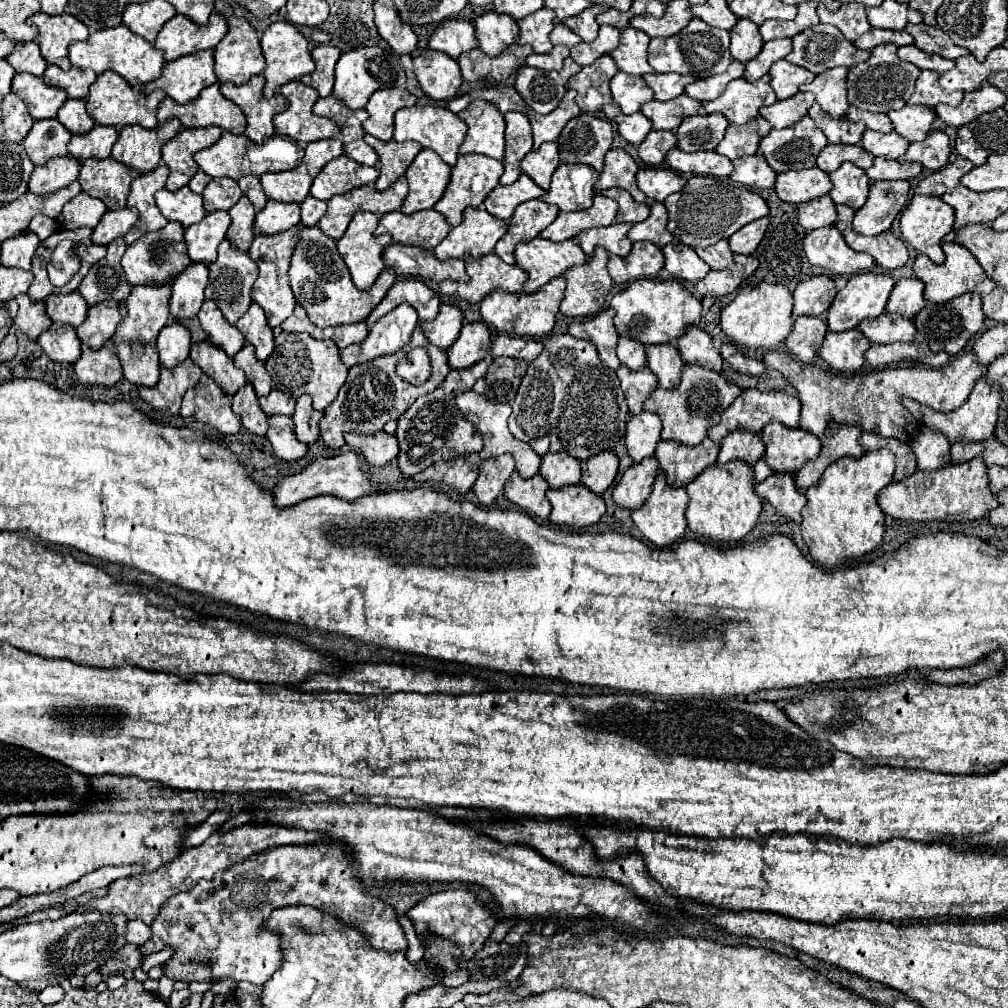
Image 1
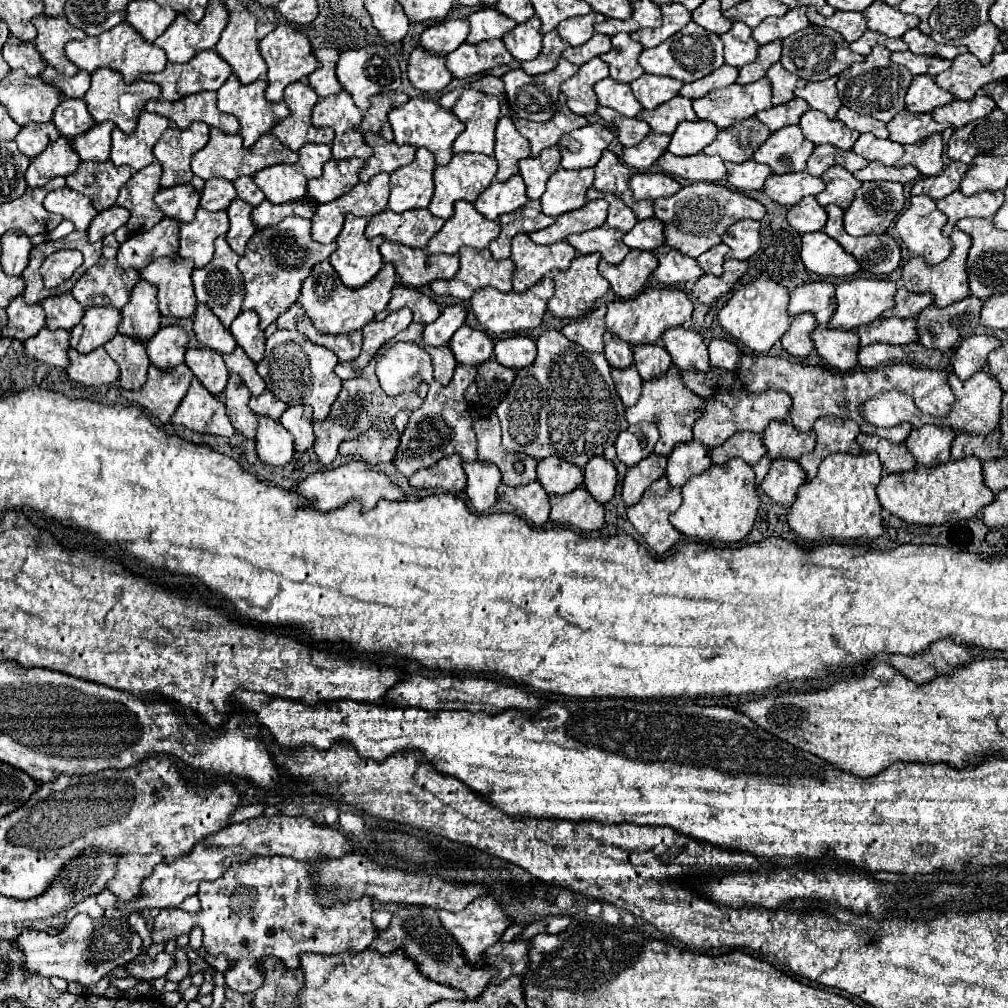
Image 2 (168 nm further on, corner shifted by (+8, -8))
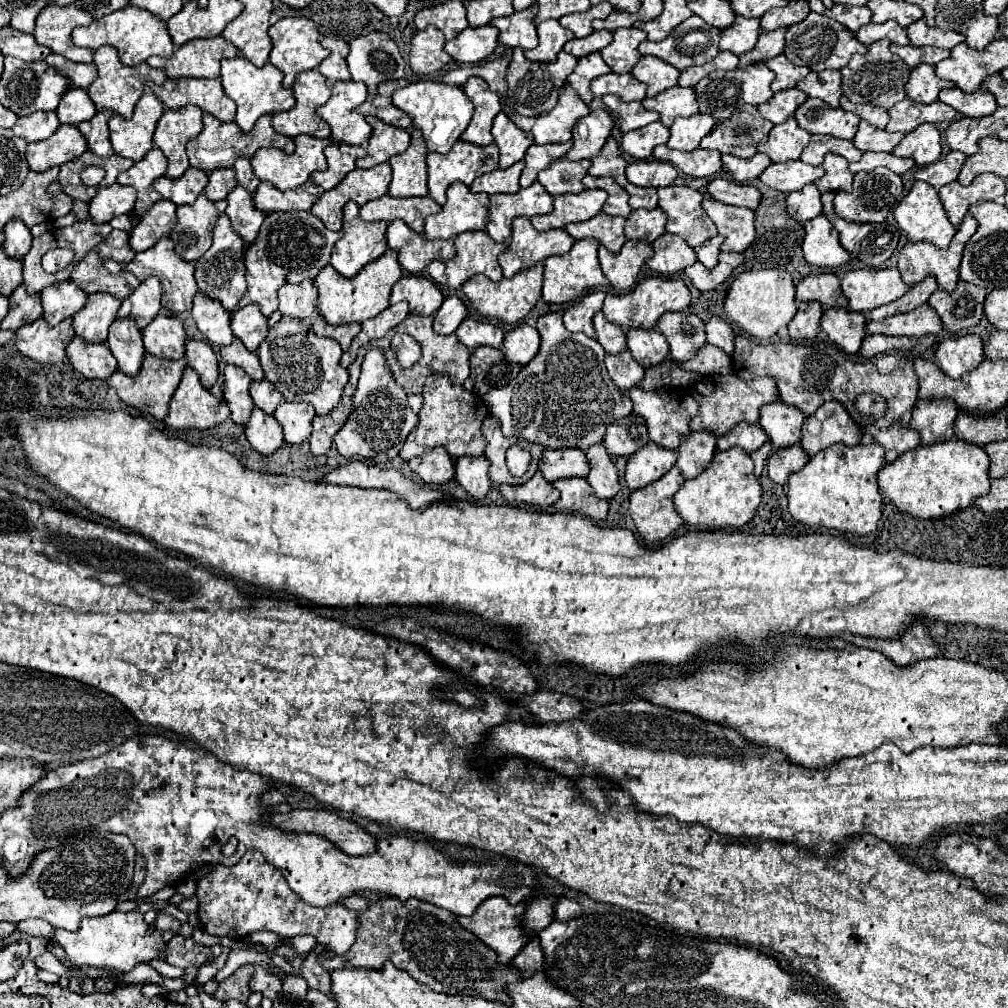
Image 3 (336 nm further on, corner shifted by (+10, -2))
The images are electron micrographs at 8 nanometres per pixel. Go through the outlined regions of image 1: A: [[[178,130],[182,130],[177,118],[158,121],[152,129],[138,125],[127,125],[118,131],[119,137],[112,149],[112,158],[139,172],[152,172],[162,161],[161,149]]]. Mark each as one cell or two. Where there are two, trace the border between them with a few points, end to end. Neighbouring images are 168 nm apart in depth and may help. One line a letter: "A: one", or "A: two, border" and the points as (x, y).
A: one

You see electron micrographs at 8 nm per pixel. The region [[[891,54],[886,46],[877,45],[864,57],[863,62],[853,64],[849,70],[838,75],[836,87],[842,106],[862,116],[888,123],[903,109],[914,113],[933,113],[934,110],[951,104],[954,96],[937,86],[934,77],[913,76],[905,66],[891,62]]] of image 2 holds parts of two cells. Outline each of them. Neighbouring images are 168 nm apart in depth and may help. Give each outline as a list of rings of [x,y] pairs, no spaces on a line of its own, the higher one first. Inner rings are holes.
[[[877,45],[864,57],[863,62],[853,64],[849,70],[838,75],[836,87],[842,106],[884,123],[905,109],[905,94],[914,76],[905,66],[891,62],[891,54],[886,46]]]
[[[927,75],[914,76],[905,94],[905,109],[914,113],[933,113],[934,110],[951,104],[952,94],[941,89],[934,77]]]

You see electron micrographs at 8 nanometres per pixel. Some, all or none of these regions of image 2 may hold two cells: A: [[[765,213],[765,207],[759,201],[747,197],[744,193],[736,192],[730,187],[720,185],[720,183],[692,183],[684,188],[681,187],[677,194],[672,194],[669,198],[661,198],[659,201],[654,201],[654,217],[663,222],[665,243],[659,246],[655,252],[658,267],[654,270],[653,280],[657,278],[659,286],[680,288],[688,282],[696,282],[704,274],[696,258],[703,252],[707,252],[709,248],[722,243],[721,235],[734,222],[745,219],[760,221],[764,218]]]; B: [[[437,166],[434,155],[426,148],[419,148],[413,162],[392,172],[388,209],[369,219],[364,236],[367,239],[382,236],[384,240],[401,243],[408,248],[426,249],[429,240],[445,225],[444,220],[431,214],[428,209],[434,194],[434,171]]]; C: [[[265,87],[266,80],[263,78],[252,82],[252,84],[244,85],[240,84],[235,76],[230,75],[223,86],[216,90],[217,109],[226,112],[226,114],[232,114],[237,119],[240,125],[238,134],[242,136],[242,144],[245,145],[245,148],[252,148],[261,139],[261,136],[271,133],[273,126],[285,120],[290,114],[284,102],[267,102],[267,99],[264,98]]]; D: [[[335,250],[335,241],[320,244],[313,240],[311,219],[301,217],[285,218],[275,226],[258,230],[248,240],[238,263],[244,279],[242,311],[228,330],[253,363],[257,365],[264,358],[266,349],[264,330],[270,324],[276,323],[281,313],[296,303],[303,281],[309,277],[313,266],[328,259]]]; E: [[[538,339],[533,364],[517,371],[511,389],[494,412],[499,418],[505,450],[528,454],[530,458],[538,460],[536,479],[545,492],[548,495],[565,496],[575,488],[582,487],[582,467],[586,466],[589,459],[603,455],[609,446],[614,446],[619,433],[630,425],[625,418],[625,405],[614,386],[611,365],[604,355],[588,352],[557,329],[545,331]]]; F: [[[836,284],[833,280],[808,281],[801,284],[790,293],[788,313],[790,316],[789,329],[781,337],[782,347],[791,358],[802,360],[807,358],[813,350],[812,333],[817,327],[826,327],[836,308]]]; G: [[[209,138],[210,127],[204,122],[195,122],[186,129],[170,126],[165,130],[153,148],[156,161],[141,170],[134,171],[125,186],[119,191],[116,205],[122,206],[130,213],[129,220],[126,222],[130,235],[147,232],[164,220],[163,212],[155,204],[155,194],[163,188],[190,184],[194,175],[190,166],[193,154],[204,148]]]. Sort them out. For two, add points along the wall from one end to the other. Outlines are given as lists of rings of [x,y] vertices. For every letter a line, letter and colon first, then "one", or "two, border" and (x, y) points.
A: two, border (665, 243), (680, 251), (695, 259)
B: two, border (388, 209), (396, 213), (422, 207), (427, 209)
C: one
D: two, border (242, 311), (253, 310), (259, 319), (258, 326), (263, 331)
E: two, border (538, 461), (545, 457), (555, 456), (572, 462), (581, 468)
F: two, border (791, 319), (799, 313), (809, 312), (818, 326)
G: two, border (157, 160), (162, 169), (159, 179), (160, 188)

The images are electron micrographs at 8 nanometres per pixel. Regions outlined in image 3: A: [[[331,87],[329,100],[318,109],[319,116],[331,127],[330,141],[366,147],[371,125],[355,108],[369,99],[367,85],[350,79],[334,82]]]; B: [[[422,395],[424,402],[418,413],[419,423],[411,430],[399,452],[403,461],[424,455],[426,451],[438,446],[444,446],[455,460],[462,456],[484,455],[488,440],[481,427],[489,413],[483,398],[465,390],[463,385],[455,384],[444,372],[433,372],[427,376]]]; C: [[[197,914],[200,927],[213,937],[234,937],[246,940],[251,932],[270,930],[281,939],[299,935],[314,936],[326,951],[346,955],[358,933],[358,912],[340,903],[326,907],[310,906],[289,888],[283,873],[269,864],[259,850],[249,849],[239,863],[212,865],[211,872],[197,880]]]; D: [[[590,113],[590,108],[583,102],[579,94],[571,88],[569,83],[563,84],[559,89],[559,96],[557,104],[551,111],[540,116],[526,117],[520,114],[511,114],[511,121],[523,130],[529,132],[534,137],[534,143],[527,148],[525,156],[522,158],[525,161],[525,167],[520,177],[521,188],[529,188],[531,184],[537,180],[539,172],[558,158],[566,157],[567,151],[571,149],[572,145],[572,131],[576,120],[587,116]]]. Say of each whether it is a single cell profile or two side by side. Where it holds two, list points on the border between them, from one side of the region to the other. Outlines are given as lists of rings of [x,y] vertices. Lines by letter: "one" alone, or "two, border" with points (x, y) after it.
A: one
B: one
C: one
D: two, border (571, 141), (552, 143), (534, 143)

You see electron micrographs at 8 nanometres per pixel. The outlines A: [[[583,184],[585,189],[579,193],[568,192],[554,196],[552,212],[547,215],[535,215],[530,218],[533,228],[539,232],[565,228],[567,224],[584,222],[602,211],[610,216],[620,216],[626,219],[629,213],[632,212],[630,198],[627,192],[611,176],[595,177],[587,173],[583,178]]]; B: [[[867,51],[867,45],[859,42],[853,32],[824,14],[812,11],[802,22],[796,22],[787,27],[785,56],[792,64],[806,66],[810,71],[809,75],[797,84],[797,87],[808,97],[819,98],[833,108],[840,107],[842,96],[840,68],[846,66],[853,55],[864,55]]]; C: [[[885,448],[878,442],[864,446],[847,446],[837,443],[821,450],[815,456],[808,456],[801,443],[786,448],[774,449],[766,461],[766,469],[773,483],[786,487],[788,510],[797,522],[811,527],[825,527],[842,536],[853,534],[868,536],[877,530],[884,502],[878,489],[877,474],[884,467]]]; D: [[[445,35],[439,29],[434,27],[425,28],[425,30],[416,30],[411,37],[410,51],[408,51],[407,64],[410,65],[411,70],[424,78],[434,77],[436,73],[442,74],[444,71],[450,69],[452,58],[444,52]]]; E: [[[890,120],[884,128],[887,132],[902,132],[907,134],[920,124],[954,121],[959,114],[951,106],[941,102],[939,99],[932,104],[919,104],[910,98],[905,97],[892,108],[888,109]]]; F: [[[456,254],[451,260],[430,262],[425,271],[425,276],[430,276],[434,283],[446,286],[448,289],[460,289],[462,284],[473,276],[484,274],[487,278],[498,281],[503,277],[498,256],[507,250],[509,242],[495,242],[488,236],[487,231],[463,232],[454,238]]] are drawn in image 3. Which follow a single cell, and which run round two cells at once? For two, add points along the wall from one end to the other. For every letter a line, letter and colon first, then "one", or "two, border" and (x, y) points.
A: two, border (585, 189), (600, 188), (606, 193), (607, 197), (601, 206), (602, 210)
B: two, border (839, 69), (827, 68), (819, 71), (810, 71)
C: two, border (810, 457), (787, 478), (785, 485)
D: one
E: one
F: one

